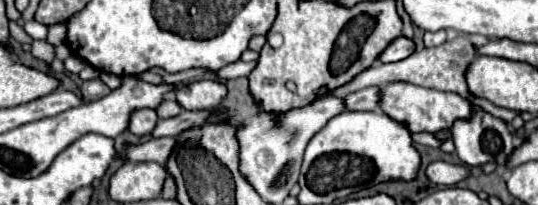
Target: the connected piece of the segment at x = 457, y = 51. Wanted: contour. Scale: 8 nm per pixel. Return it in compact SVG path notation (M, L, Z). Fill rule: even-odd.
M458 36L454 40L446 40L444 44L440 46L434 46L434 48L424 48L422 52L414 52L410 58L402 60L402 62L394 62L394 64L374 64L370 70L364 70L362 74L358 74L358 78L354 78L354 82L350 82L350 86L342 86L342 90L334 90L334 96L346 96L350 92L356 92L356 90L362 90L366 86L386 86L386 84L392 84L392 82L410 82L410 84L416 84L416 86L424 86L424 88L434 88L434 90L448 90L448 92L456 92L456 94L462 94L464 98L470 98L474 104L482 106L486 112L490 112L492 116L498 116L498 118L504 118L506 122L512 122L512 118L516 116L512 110L502 110L502 108L496 108L492 106L490 102L486 100L480 100L480 98L474 98L468 88L466 88L466 82L464 82L464 72L466 72L466 66L478 56L474 44L470 42L468 36Z

